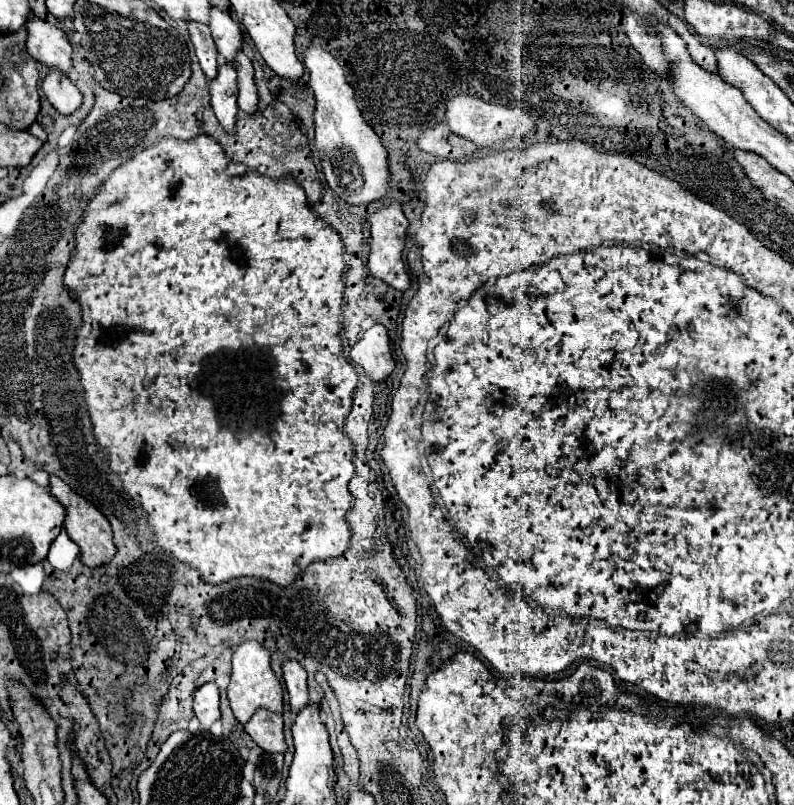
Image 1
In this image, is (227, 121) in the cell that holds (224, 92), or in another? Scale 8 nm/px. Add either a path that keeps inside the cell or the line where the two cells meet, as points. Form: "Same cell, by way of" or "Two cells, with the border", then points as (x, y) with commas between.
Same cell, by way of (220, 107)

